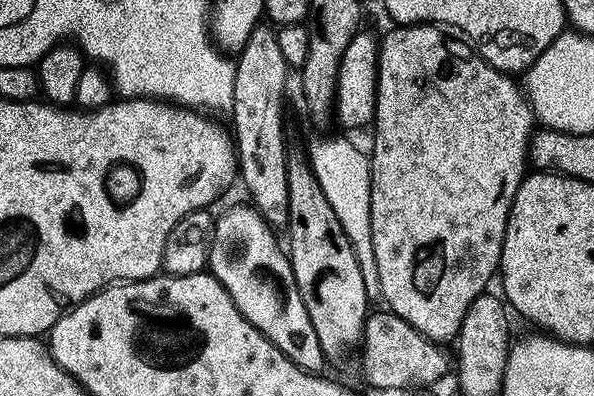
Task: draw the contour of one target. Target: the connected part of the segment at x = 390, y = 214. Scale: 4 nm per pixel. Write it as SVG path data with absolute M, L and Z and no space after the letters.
M435 24L405 25L393 30L388 42L383 42L380 55L376 142L370 148L374 263L378 263L383 304L422 336L448 343L457 336L474 299L489 288L488 280L501 268L504 230L508 228L512 200L526 176L524 165L526 169L534 118L521 86L517 82L515 85L509 74L487 65L479 55L447 49Z

